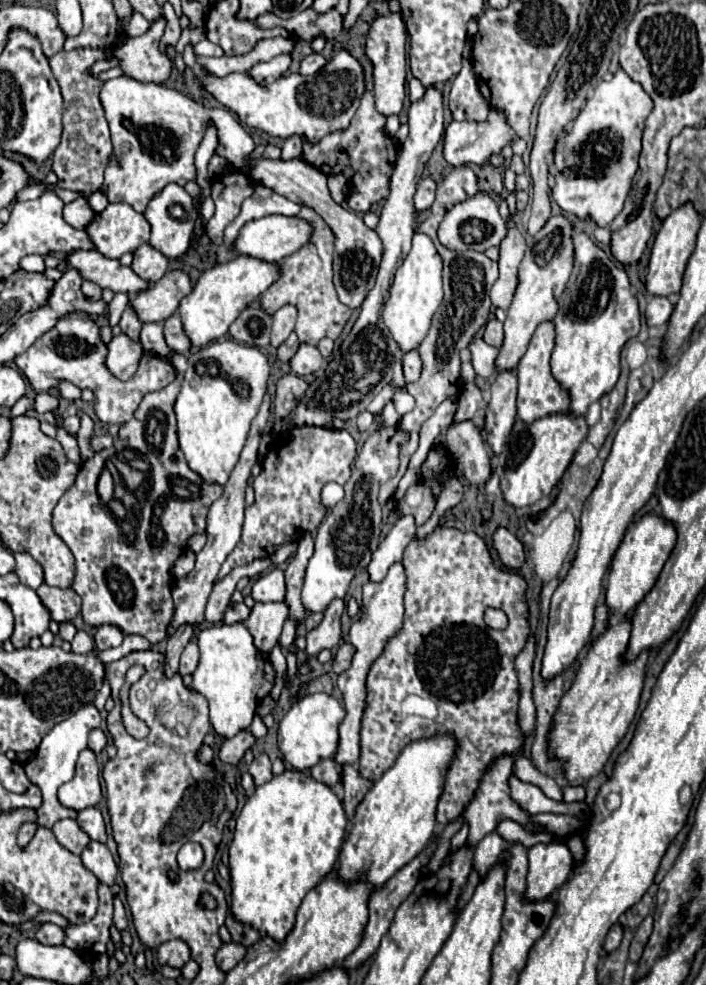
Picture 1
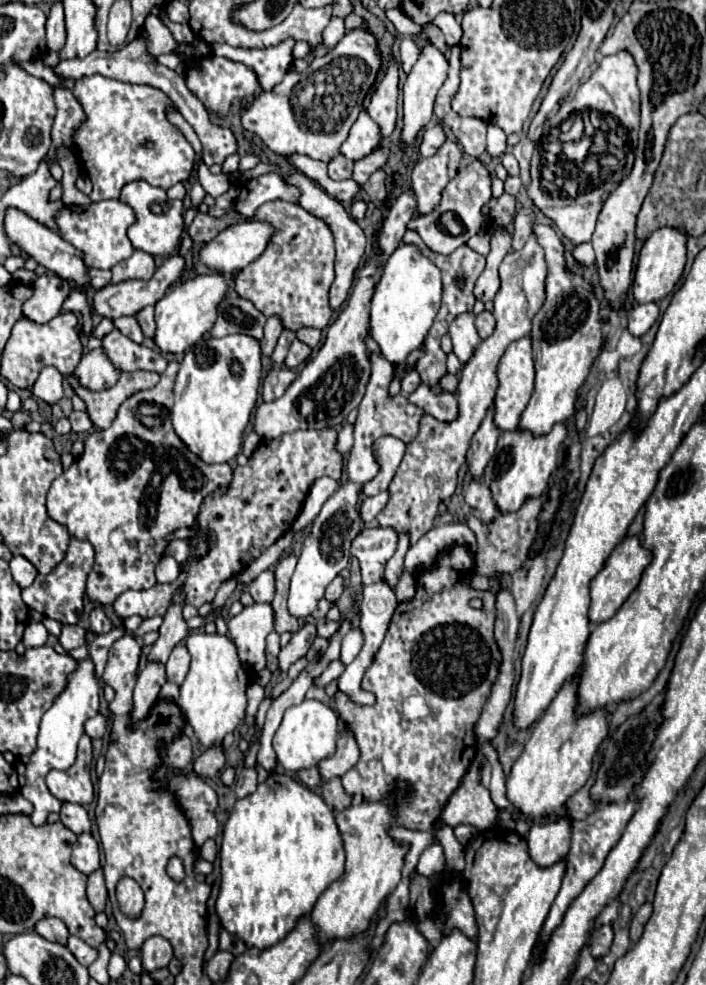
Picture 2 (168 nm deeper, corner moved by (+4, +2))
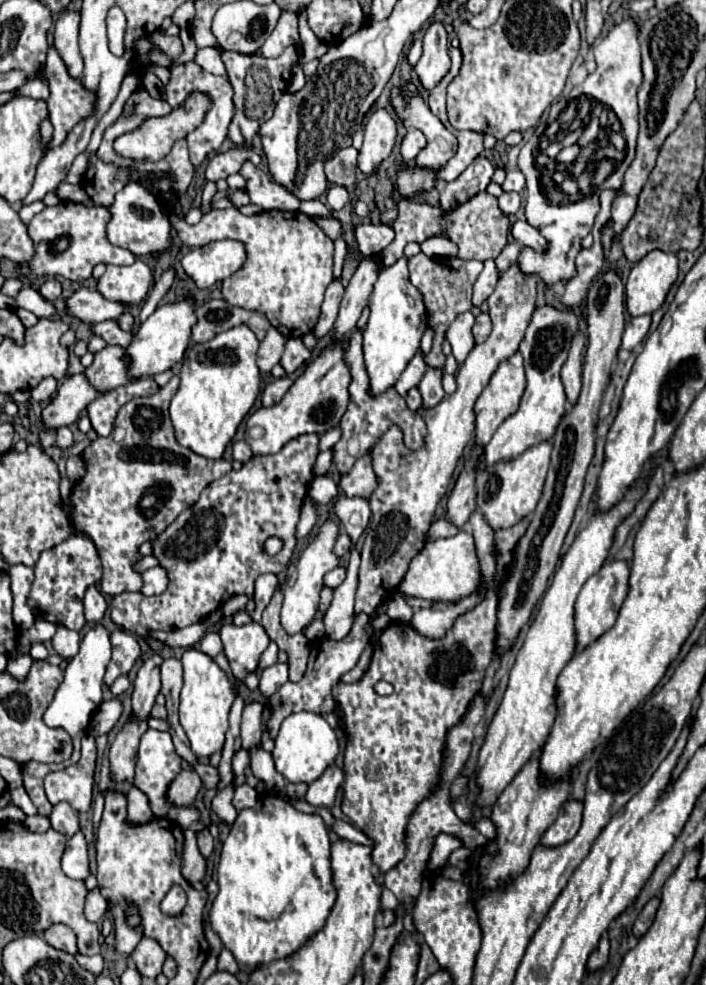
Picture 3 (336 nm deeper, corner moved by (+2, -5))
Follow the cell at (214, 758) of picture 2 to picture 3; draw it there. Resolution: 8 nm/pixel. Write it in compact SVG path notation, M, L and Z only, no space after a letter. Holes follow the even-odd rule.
M182 770L174 780L172 784L168 786L168 792L166 792L166 800L180 808L180 806L190 806L198 794L198 790L202 788L202 782L198 778L198 774L194 770Z

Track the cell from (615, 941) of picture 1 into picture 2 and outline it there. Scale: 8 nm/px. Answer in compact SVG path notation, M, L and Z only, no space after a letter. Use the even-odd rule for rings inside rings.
M600 925L594 935L592 935L592 941L590 941L590 953L592 957L604 957L608 951L610 951L610 945L614 941L614 931L610 925Z

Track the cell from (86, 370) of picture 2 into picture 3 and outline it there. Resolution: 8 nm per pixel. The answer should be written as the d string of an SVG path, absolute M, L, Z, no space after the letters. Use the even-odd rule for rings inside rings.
M76 374L64 380L54 398L42 410L42 426L46 430L58 430L78 422L84 408L98 396L84 374Z

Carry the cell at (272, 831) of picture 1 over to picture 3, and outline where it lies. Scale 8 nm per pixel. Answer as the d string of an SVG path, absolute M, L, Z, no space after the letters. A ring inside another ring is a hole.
M276 794L258 798L254 808L246 808L238 814L224 840L218 862L218 886L220 892L210 908L210 926L220 936L224 948L234 954L240 968L266 966L266 962L294 954L314 930L322 928L336 898L330 870L330 840L322 818L298 812Z

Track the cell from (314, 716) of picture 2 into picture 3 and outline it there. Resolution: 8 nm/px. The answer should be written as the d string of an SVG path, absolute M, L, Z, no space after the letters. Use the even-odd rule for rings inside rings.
M296 712L290 714L274 740L272 758L276 764L276 770L288 780L288 782L314 782L328 766L334 764L338 756L338 738L336 732L328 726L328 722L314 712Z

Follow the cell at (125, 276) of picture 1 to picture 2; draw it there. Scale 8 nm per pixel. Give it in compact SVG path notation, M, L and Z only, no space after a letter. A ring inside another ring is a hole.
M8 209L6 211L6 233L8 237L30 257L34 257L40 265L44 265L46 269L58 273L62 279L72 281L76 285L86 285L90 283L90 269L84 267L84 259L80 259L80 255L76 255L76 249L70 243L64 243L64 239L60 239L60 235L56 235L54 231L48 231L44 225L36 223L34 219L30 219L26 213L18 211L18 209Z

